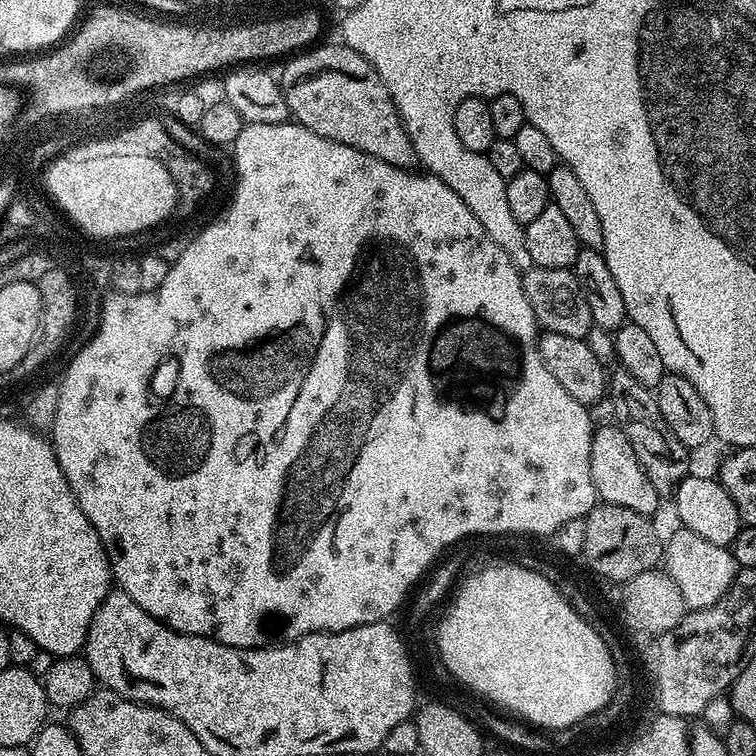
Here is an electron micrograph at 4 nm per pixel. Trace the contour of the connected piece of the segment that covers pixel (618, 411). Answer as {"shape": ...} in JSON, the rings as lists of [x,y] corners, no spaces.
{"shape":[[[617,367],[615,371],[616,373],[611,373],[606,389],[607,399],[612,399],[612,412],[616,415],[614,423],[617,428],[623,430],[626,438],[630,438],[630,446],[634,446],[634,454],[646,470],[646,478],[650,478],[654,490],[658,490],[662,498],[671,497],[676,487],[690,474],[690,449],[682,442],[678,442],[674,430],[666,426],[666,418],[662,418],[662,410],[658,410],[653,389],[642,386],[642,382],[634,378],[634,374],[630,374],[622,367]]]}

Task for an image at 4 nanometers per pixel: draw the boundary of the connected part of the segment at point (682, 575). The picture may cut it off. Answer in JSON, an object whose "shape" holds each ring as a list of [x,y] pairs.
{"shape":[[[677,527],[672,537],[667,537],[662,548],[662,564],[670,578],[678,582],[682,590],[685,609],[709,608],[718,603],[736,580],[738,565],[728,548],[714,542],[706,542],[702,534],[694,534],[689,528]]]}

